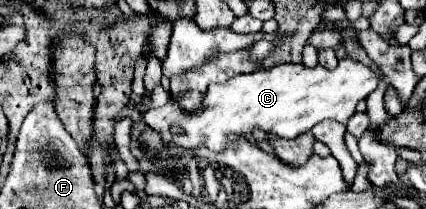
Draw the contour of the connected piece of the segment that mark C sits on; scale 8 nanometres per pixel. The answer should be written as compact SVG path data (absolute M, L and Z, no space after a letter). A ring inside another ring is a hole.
M350 57L340 59L336 69L326 69L320 63L316 67L306 67L302 63L276 63L270 69L260 69L256 73L242 73L224 83L212 83L208 87L204 107L196 113L186 115L176 101L160 109L148 109L142 113L142 121L152 129L162 133L164 143L176 143L184 149L194 151L204 145L212 151L224 151L230 147L228 135L244 137L254 127L262 131L276 133L286 139L294 139L300 133L310 131L322 119L334 119L342 125L356 113L358 101L366 99L378 85L378 75L370 67L352 61ZM170 125L180 125L186 133L172 135Z

